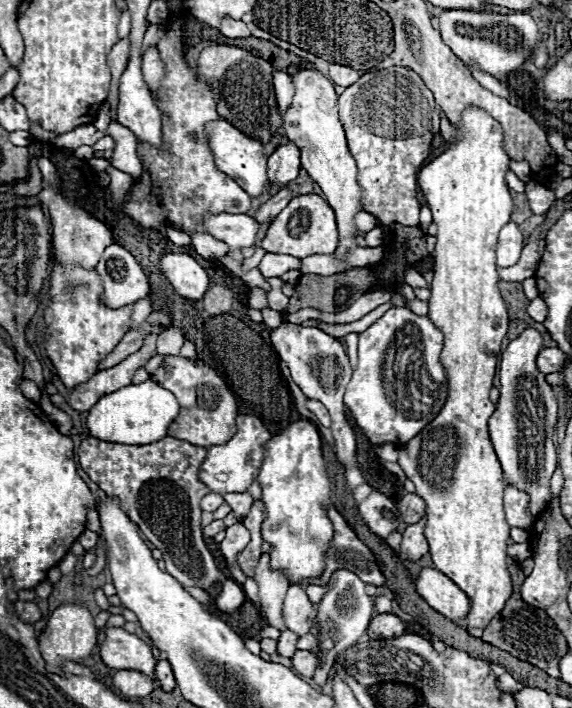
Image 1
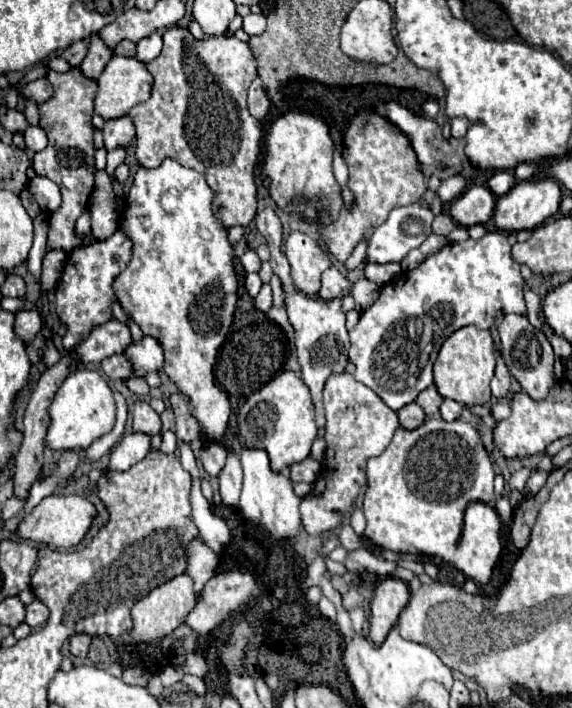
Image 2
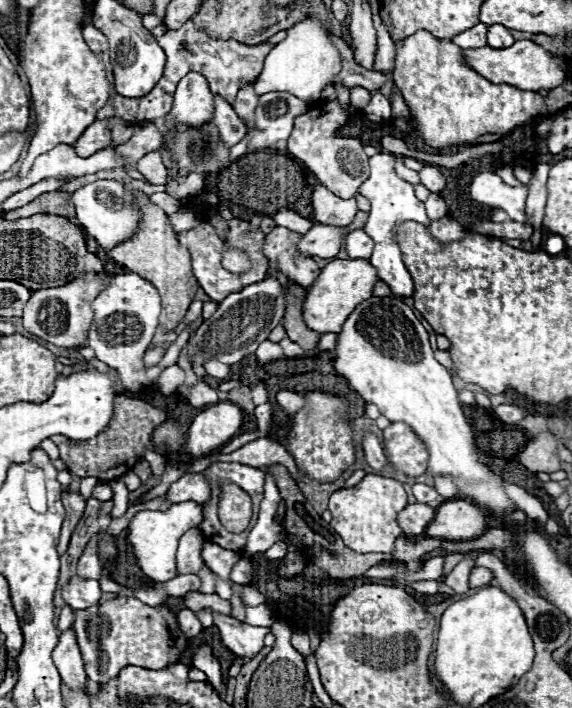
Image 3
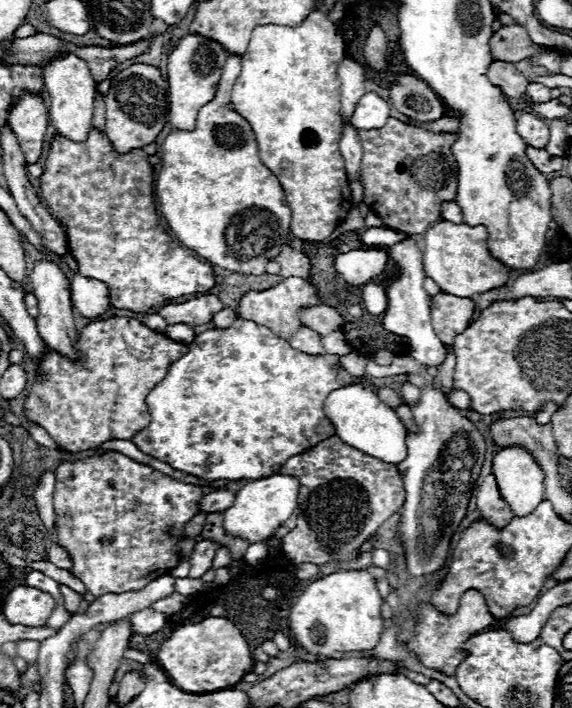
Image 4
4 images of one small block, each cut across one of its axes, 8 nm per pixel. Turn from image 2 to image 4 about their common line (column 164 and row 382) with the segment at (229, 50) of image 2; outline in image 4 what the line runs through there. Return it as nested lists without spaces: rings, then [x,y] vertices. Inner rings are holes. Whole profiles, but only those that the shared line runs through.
[[[128,316],[92,320],[78,334],[78,342],[74,348],[82,354],[74,362],[54,350],[42,358],[34,374],[32,392],[24,400],[26,418],[40,424],[58,446],[70,452],[92,450],[106,440],[130,440],[138,430],[146,428],[150,424],[146,396],[166,376],[168,366],[188,352],[186,344],[170,340],[162,332],[154,332],[146,328],[140,320],[128,318]]]

